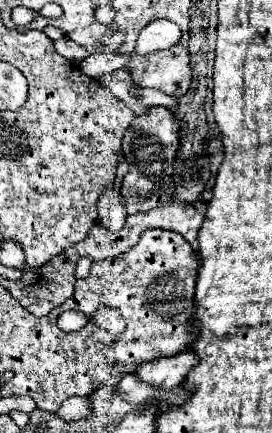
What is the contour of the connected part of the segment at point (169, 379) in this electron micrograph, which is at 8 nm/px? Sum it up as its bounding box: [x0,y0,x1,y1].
[137,349,197,391]

